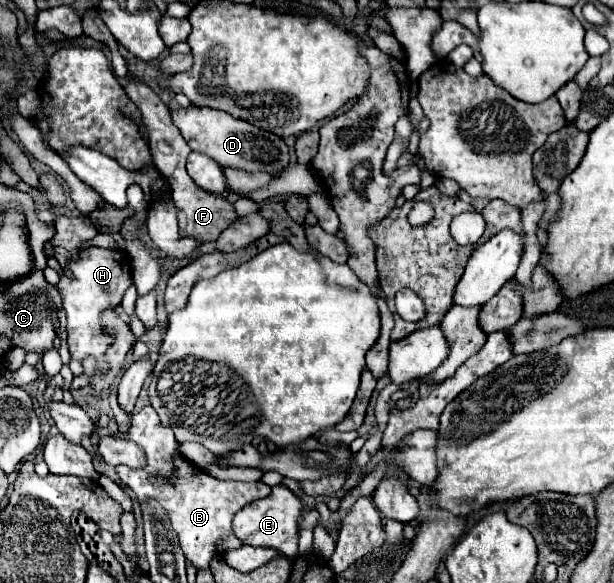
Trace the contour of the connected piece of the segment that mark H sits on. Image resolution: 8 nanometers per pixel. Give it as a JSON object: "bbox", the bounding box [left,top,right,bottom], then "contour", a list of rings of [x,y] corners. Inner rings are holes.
{"bbox":[57,248,133,370],"contour":[[[87,248],[77,254],[75,260],[69,260],[63,266],[63,272],[59,276],[57,290],[63,298],[63,310],[67,314],[67,342],[71,358],[83,360],[87,356],[93,356],[99,360],[99,370],[107,370],[107,364],[103,362],[103,356],[113,344],[113,336],[101,322],[103,310],[115,310],[121,304],[121,298],[125,290],[133,284],[131,278],[131,266],[129,258],[123,250],[109,250],[109,248]]]}

